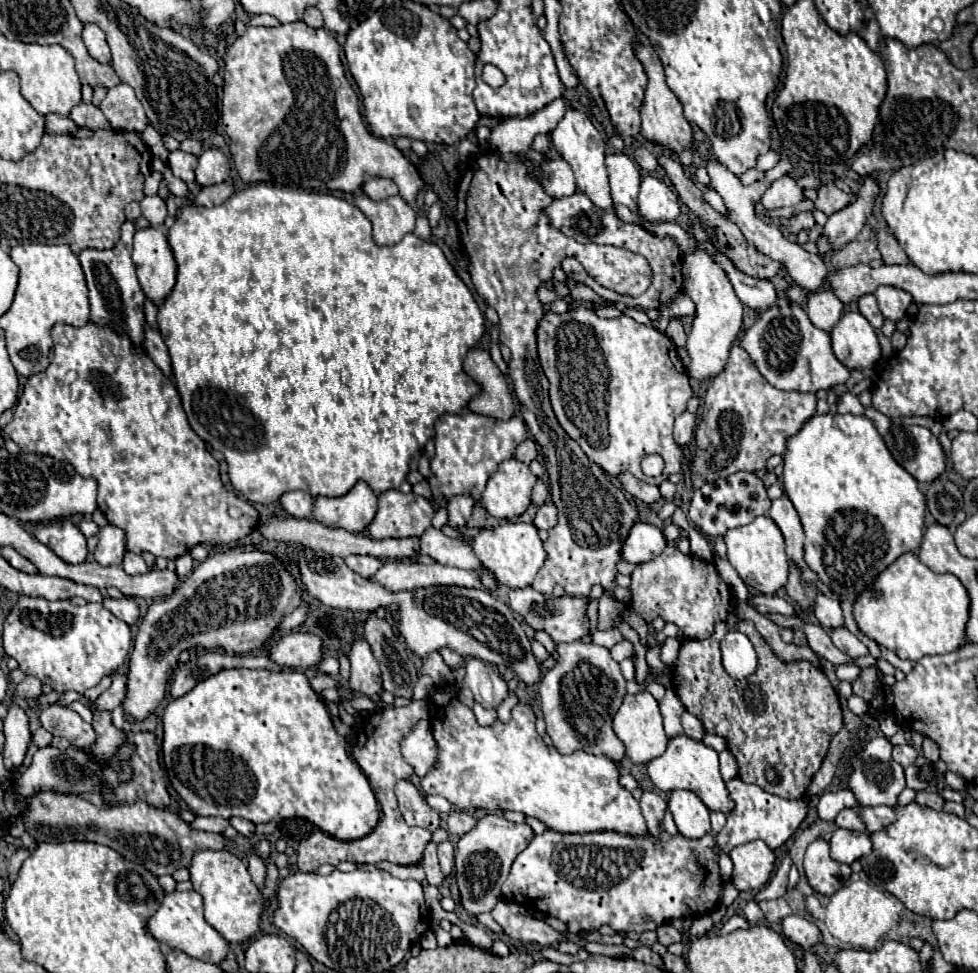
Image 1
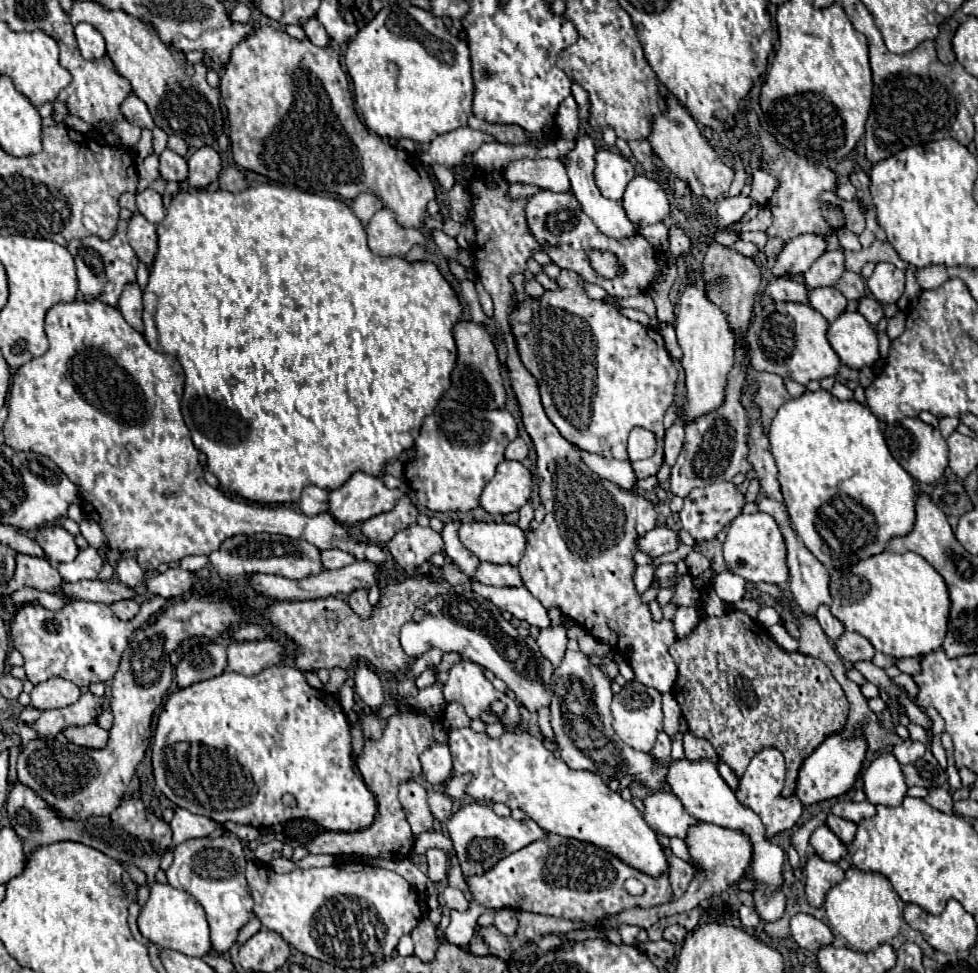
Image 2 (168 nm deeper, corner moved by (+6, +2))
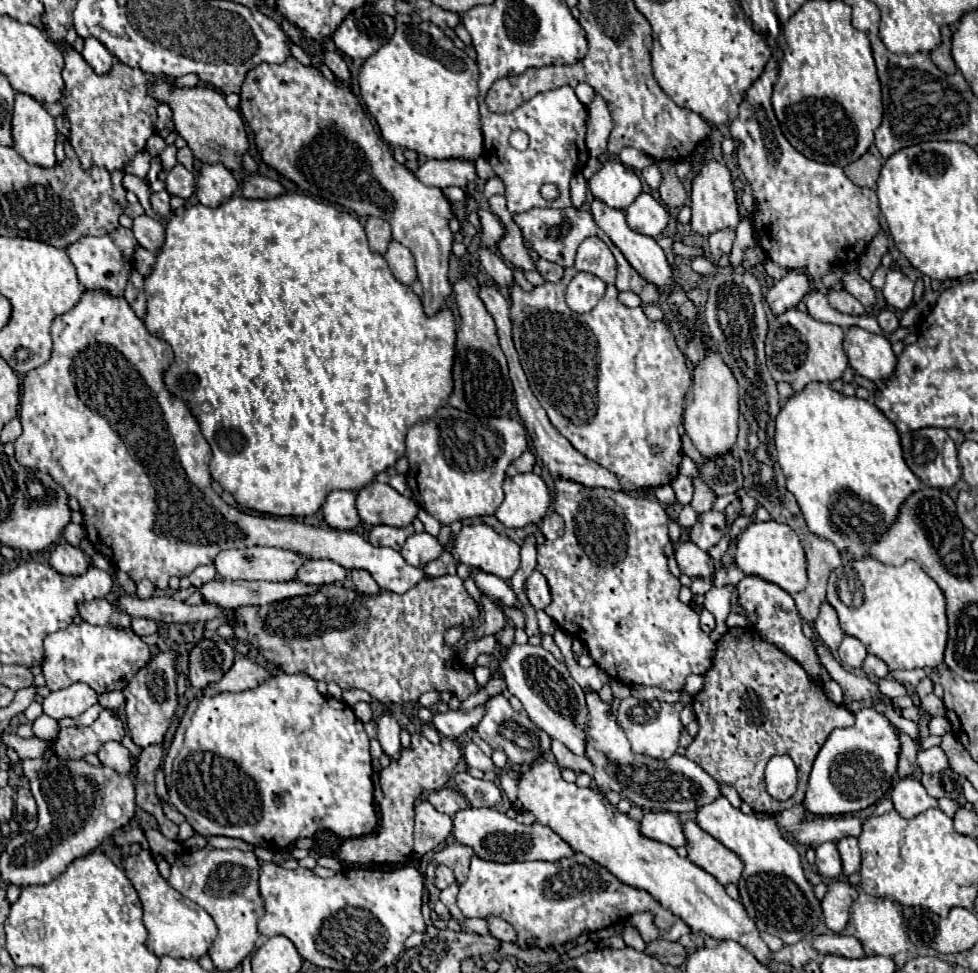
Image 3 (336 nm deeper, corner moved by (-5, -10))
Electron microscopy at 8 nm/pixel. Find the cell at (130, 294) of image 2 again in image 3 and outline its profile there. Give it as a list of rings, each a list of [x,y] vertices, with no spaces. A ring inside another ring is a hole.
[[[134,268],[130,272],[126,290],[124,290],[124,298],[128,300],[128,304],[132,306],[132,310],[136,312],[138,318],[144,318],[146,312],[146,296],[144,296],[144,276]]]

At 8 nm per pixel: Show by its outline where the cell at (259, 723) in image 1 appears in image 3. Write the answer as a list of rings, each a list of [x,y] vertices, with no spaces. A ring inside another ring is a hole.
[[[274,674],[262,684],[258,684],[252,690],[244,692],[224,692],[224,694],[212,694],[212,696],[202,696],[190,702],[188,710],[184,712],[180,726],[176,730],[176,736],[168,748],[166,760],[164,760],[164,774],[166,774],[166,786],[168,786],[168,800],[170,804],[186,816],[190,826],[202,834],[202,836],[230,836],[230,838],[240,838],[252,846],[268,848],[268,850],[278,850],[286,848],[292,842],[314,836],[318,830],[330,830],[342,838],[358,838],[372,834],[378,826],[378,816],[374,810],[374,796],[372,796],[372,760],[370,760],[370,750],[368,750],[368,736],[364,732],[364,724],[354,716],[352,708],[336,698],[322,696],[316,690],[316,680],[310,678],[308,674]]]

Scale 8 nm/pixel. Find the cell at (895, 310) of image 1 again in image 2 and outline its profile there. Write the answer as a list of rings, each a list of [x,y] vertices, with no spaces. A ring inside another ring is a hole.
[[[879,262],[875,266],[873,276],[867,280],[867,288],[875,296],[879,304],[895,304],[905,288],[905,274],[897,270],[893,264]]]

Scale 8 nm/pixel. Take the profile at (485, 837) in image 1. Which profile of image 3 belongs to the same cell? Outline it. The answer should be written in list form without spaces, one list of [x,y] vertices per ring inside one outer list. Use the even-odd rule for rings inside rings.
[[[464,808],[458,810],[452,818],[454,822],[454,836],[458,842],[474,848],[478,856],[496,862],[522,862],[522,860],[546,860],[558,862],[562,858],[574,856],[574,850],[548,826],[534,822],[530,826],[518,824],[516,820],[508,818],[506,814],[494,808]]]

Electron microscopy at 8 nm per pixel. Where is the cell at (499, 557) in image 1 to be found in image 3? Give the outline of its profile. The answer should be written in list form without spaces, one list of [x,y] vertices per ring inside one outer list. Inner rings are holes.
[[[488,524],[462,526],[462,530],[452,538],[452,544],[454,546],[450,552],[460,564],[494,574],[504,582],[508,582],[520,566],[520,546],[516,542],[512,542],[508,536],[500,536],[498,532],[494,532],[492,526],[488,526]]]

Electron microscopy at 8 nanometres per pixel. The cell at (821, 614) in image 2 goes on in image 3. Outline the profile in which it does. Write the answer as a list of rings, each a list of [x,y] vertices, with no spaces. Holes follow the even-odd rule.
[[[844,636],[842,640],[842,646],[838,650],[838,656],[840,656],[840,662],[844,666],[850,666],[850,668],[862,668],[868,652],[864,648],[864,644],[860,644],[860,640],[852,638],[852,636]]]

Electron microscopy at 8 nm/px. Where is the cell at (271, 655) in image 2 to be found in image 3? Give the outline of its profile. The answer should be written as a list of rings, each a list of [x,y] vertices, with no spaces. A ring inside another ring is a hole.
[[[240,656],[234,660],[234,666],[218,682],[212,682],[208,686],[216,692],[244,692],[244,690],[256,688],[256,684],[260,684],[268,676],[270,674],[266,668]]]

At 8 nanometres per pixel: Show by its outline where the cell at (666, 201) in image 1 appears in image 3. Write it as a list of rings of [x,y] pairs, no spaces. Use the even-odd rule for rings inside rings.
[[[640,194],[628,208],[626,208],[626,222],[634,232],[646,236],[660,236],[670,220],[666,208],[656,202],[650,194]]]

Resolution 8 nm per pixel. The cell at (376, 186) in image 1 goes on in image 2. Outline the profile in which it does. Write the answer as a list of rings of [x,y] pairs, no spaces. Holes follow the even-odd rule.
[[[361,192],[361,194],[353,200],[353,212],[355,212],[355,216],[357,216],[363,224],[367,224],[369,218],[371,218],[377,210],[381,210],[381,208],[383,208],[383,202],[381,202],[375,194],[371,194],[371,192]]]

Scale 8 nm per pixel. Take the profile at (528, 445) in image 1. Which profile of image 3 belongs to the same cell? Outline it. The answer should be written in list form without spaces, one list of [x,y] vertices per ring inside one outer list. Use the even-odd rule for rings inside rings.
[[[526,450],[520,458],[516,458],[516,460],[510,464],[510,468],[506,470],[506,476],[516,476],[516,474],[520,474],[520,472],[530,472],[532,466],[534,466],[534,462],[536,462],[534,454],[532,454],[530,450]]]

